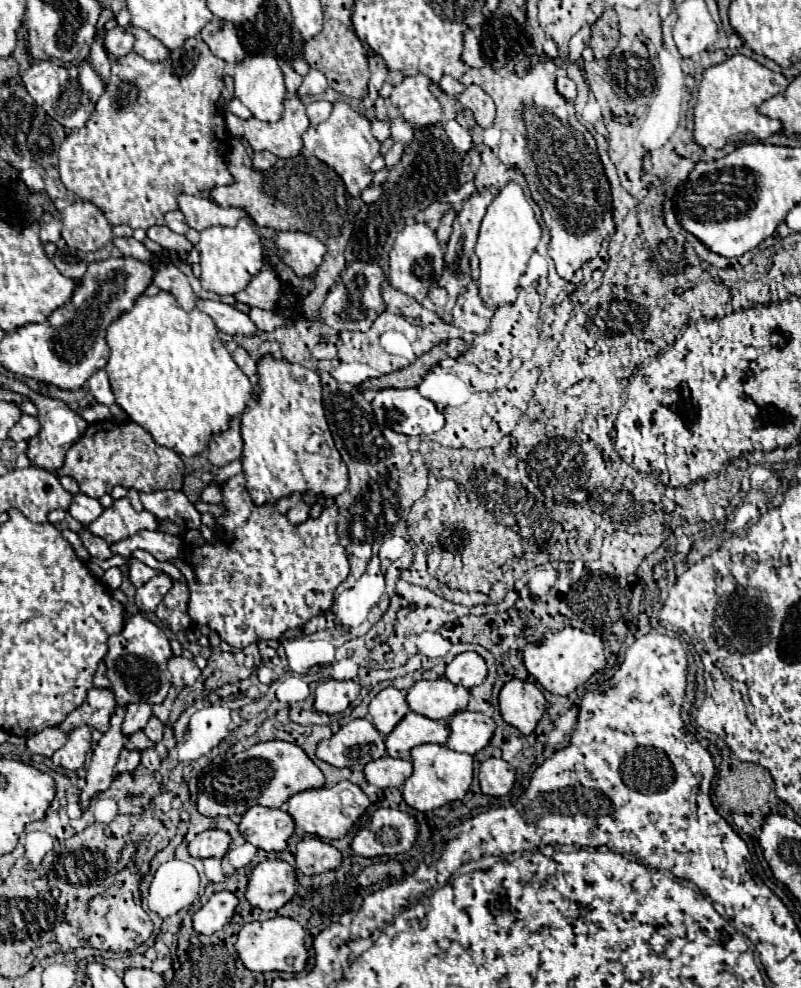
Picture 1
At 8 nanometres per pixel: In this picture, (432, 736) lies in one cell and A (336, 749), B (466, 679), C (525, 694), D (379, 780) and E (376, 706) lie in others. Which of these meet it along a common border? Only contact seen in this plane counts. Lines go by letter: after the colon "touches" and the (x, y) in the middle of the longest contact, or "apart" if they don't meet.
A: touches (385, 745)
B: apart
C: apart
D: touches (397, 757)
E: touches (397, 723)

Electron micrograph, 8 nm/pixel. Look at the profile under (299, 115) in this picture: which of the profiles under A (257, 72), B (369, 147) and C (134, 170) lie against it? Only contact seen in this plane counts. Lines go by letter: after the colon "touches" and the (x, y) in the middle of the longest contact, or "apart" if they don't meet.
A: touches (277, 119)
B: touches (302, 138)
C: touches (224, 124)

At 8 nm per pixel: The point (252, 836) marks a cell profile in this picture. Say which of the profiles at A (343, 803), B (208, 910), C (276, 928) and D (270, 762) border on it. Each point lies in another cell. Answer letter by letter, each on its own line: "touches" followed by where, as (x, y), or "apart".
A: touches (291, 817)
B: apart
C: apart
D: touches (262, 806)

